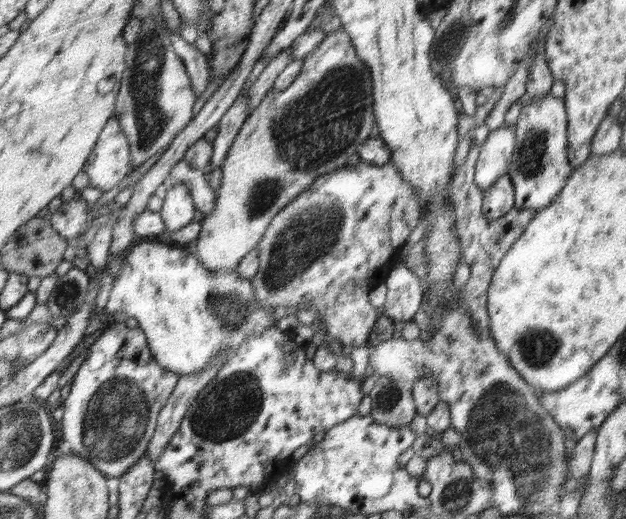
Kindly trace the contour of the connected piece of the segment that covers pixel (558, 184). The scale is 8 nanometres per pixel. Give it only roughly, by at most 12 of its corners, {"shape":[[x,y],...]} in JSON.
{"shape":[[551,95],[514,123],[514,207],[540,210],[574,170],[568,117]]}

